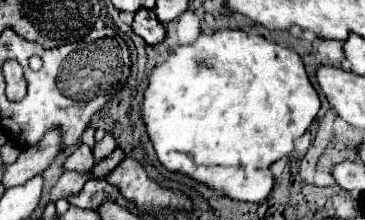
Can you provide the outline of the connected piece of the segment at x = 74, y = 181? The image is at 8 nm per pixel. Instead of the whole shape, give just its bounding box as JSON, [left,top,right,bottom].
[50,172,90,202]

